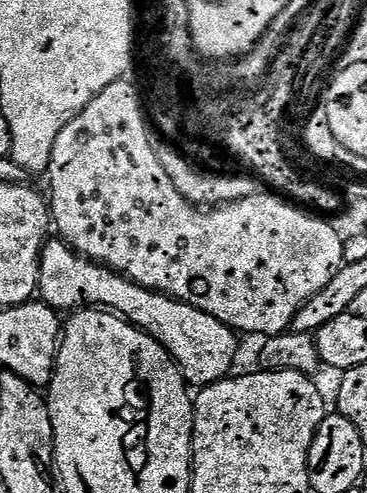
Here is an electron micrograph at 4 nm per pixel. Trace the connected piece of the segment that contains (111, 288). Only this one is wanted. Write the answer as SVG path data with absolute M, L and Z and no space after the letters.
M52 239L45 244L40 252L40 288L39 300L57 311L79 311L85 307L99 307L104 311L111 311L128 321L144 333L149 333L155 341L162 346L175 361L180 374L192 387L212 385L215 381L222 381L233 372L232 364L236 361L237 330L229 325L222 324L214 315L206 315L206 311L198 311L198 307L187 305L185 301L175 301L165 293L155 293L153 289L143 289L127 277L120 276L113 269L97 265L86 257L80 256L76 250L71 249L66 242Z

